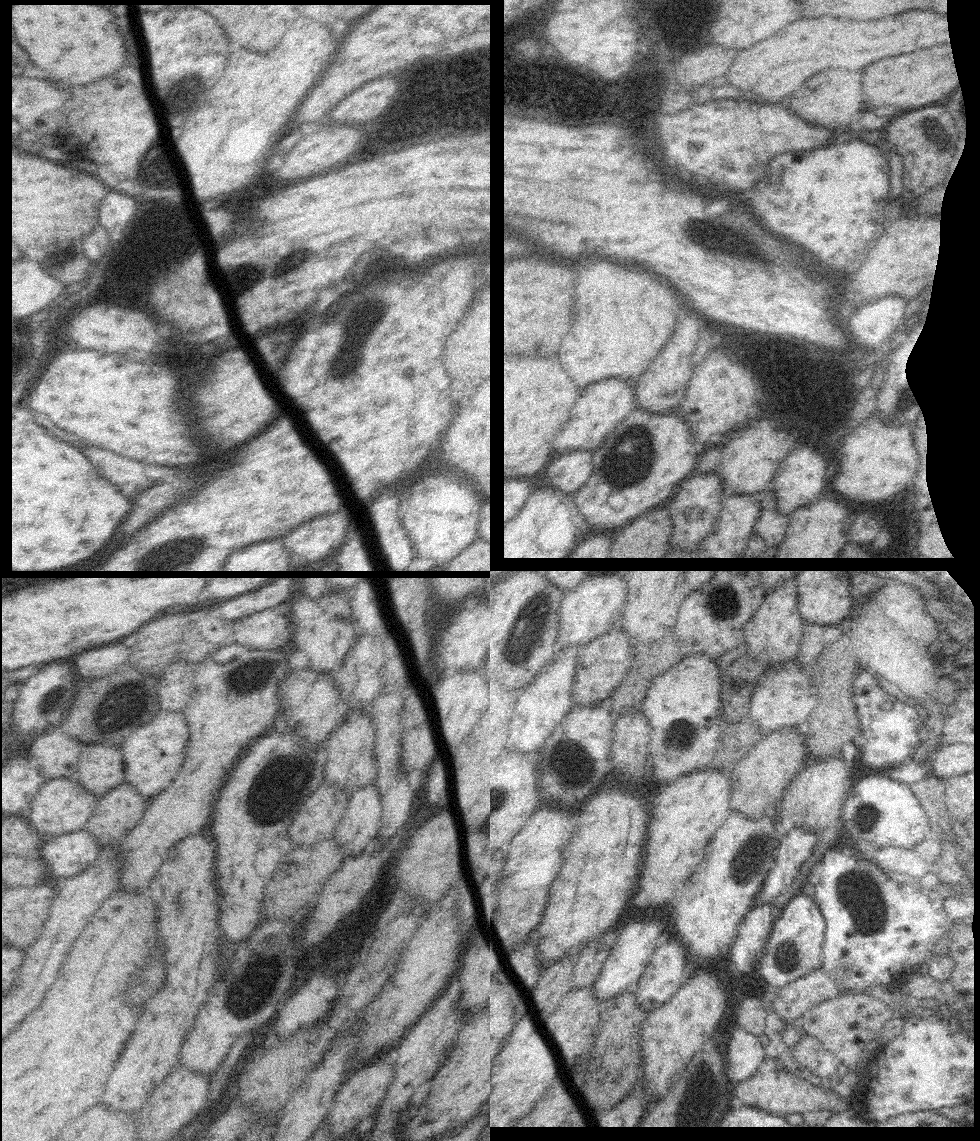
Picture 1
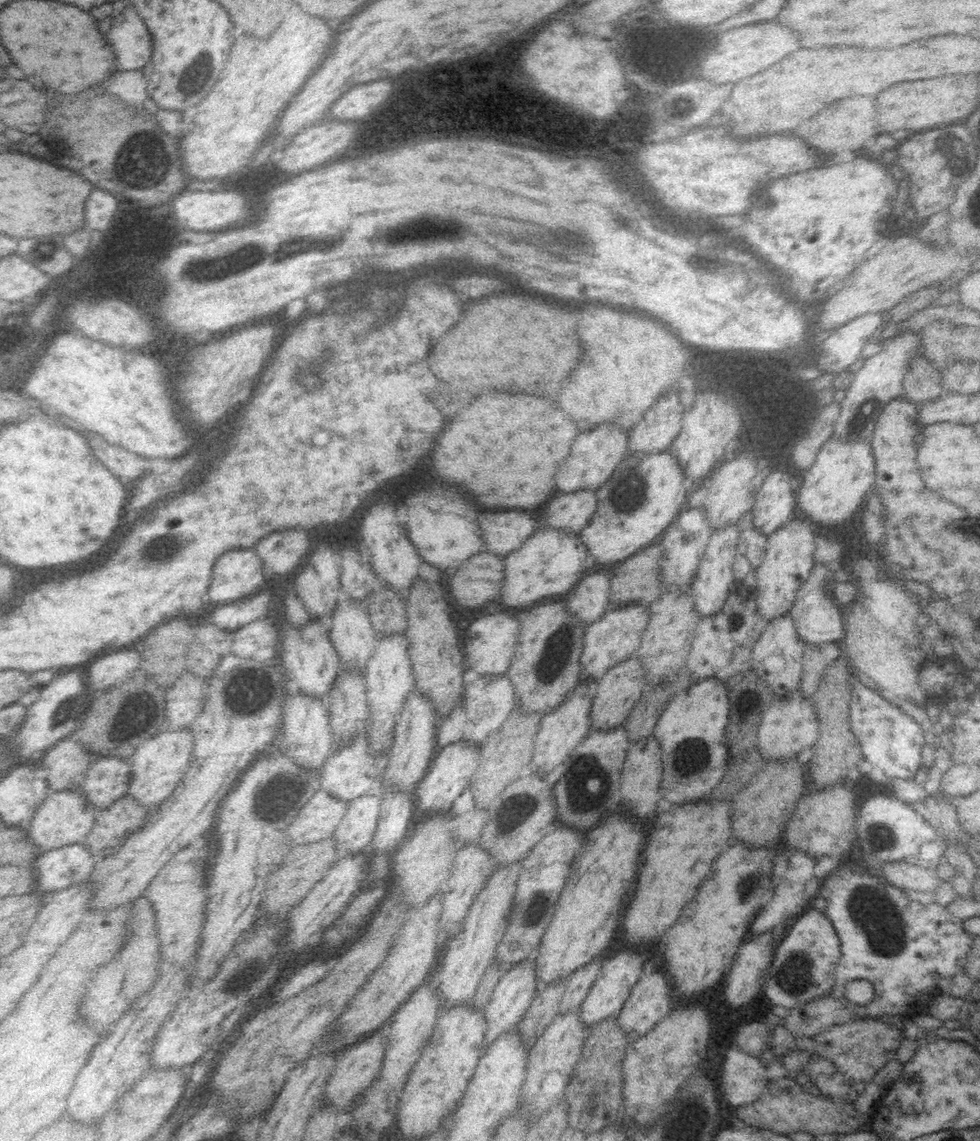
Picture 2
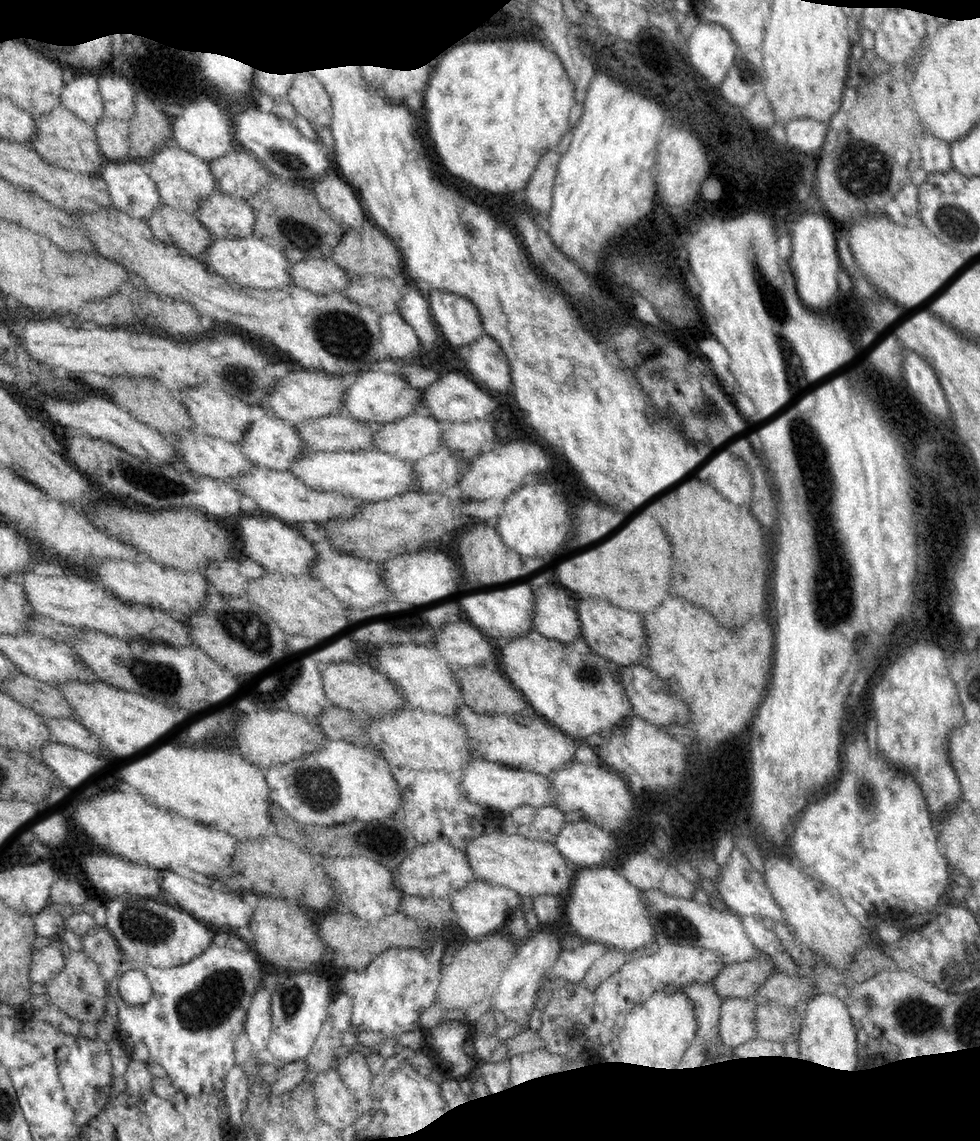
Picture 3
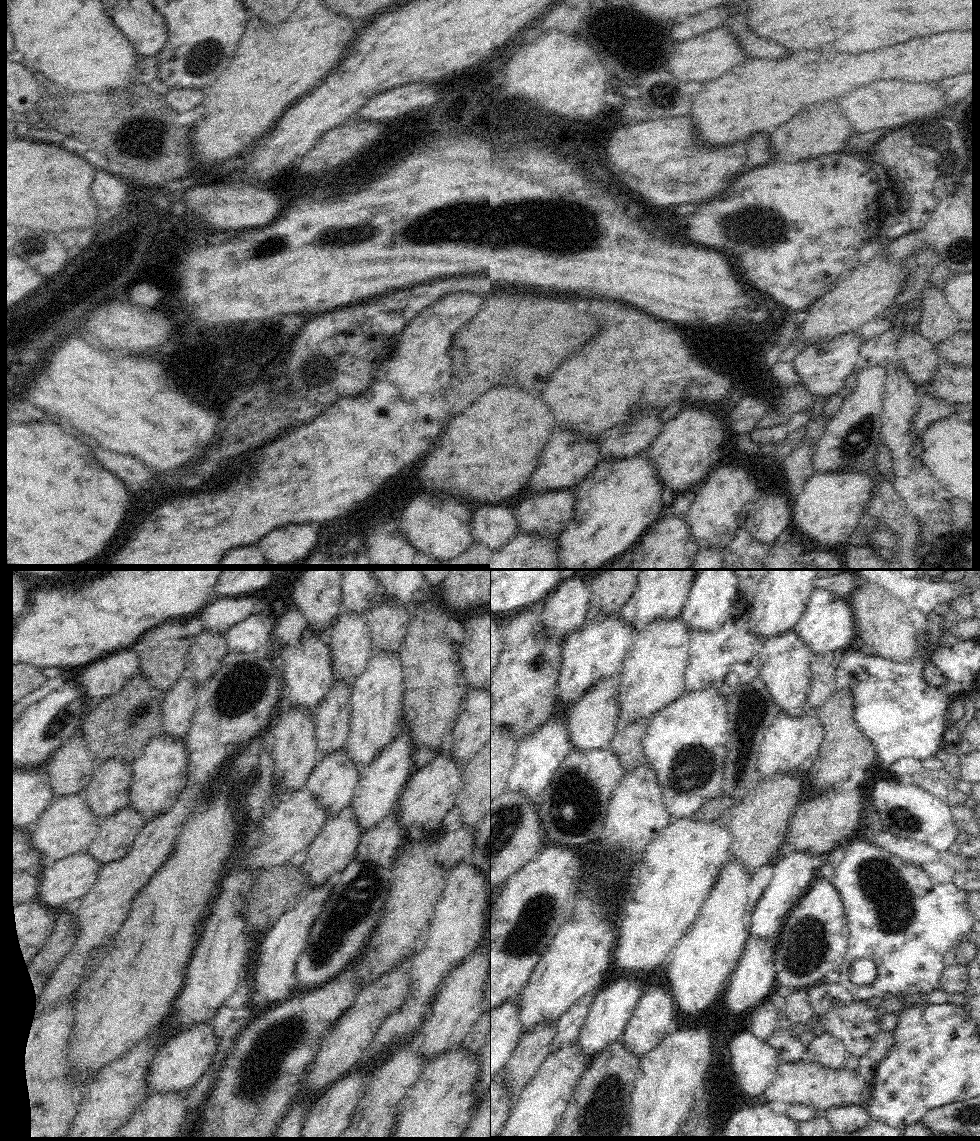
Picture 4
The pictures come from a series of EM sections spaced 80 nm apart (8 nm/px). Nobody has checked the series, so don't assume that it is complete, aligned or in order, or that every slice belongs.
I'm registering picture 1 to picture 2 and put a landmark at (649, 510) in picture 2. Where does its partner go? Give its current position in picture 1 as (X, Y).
(647, 481)

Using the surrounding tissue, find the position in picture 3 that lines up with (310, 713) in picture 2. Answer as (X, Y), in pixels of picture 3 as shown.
(340, 399)

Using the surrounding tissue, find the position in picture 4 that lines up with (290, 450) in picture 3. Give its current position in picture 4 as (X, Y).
(347, 752)

